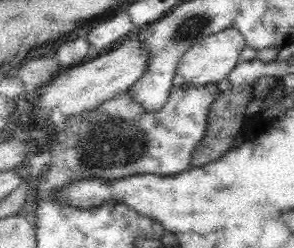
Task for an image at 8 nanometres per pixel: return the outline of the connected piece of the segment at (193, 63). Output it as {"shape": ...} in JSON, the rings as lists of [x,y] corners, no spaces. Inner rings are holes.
{"shape":[[[230,28],[200,40],[183,55],[176,73],[194,86],[217,84],[226,79],[240,62],[241,54],[246,47],[245,36],[237,28]]]}

